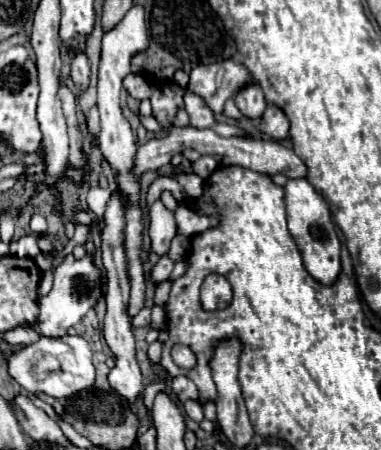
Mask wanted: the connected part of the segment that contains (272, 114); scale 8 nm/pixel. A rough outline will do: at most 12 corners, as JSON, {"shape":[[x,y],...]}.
{"shape":[[268,105],[260,131],[276,141],[290,137],[290,121],[280,107]]}

